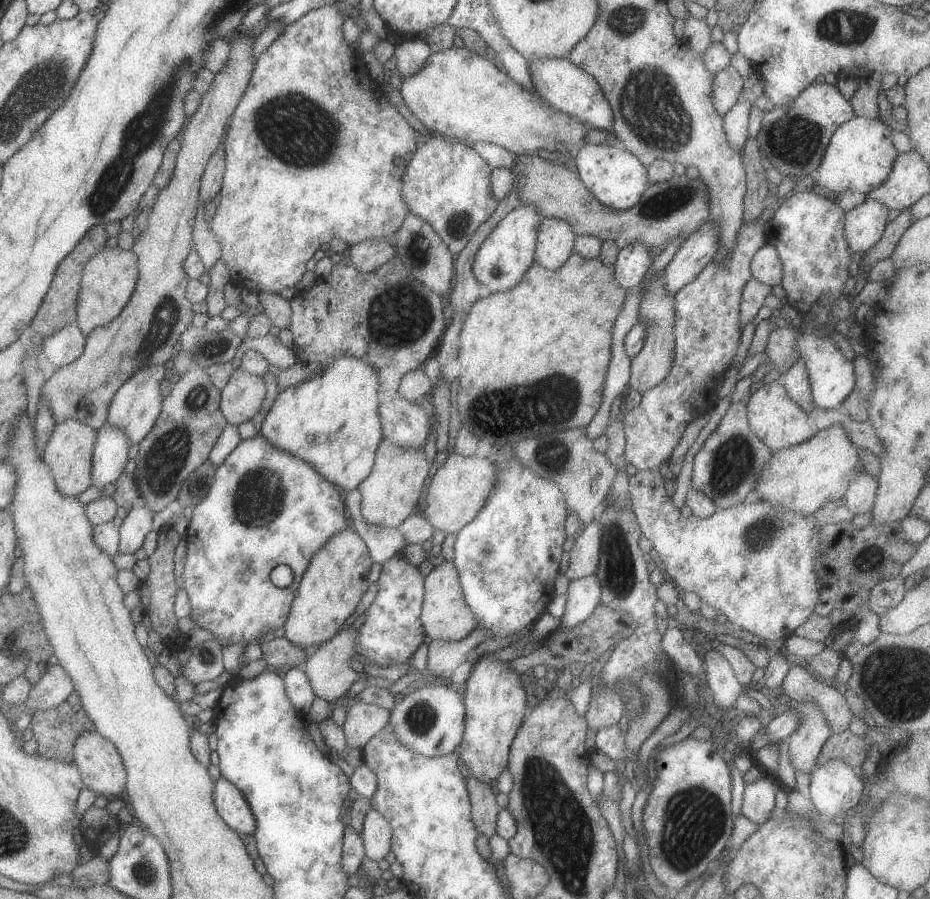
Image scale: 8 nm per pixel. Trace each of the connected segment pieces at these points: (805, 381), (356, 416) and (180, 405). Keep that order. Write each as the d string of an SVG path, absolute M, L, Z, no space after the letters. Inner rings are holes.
M798 356L792 368L782 375L781 383L786 387L792 402L796 402L804 412L810 412L812 408L816 408L816 404L813 404L806 362L802 358Z
M348 356L336 358L332 366L326 366L310 380L302 379L297 384L279 391L265 416L260 435L264 436L272 446L307 462L341 492L357 488L372 472L376 451L385 438L379 413L382 395L378 390L380 384L378 380L380 378L370 364Z
M196 366L185 372L181 378L176 377L172 392L167 397L163 397L160 416L156 419L153 429L139 442L137 468L134 473L139 494L152 513L164 510L170 502L176 500L184 480L209 458L216 440L228 424L222 414L220 401L221 390L210 381L209 371Z

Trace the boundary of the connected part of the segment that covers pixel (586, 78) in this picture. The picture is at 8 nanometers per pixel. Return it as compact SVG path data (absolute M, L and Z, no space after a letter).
M532 58L528 62L528 70L532 76L532 84L537 94L544 99L554 110L560 110L578 122L594 130L612 132L612 107L598 81L580 66L576 66L570 58Z

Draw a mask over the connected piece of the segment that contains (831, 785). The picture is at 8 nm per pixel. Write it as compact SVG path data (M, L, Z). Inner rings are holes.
M830 760L810 773L810 796L823 818L852 810L862 797L864 781L842 760Z

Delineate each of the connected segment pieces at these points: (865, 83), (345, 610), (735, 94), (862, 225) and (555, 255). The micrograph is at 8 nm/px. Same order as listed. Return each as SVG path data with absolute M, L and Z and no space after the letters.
M869 74L865 79L859 80L858 89L850 102L854 107L856 117L878 119L878 92L881 89L882 75Z
M352 528L334 534L312 558L304 572L290 616L284 624L285 637L300 648L317 649L342 632L346 620L354 614L361 598L368 592L368 573L373 560L362 537Z
M732 65L715 75L712 100L718 114L724 116L738 102L743 84L744 79Z
M869 197L846 212L844 234L850 250L864 254L870 250L882 238L888 226L888 212L890 209L886 204Z
M543 217L538 228L535 263L546 270L558 270L575 253L576 237L565 220Z

